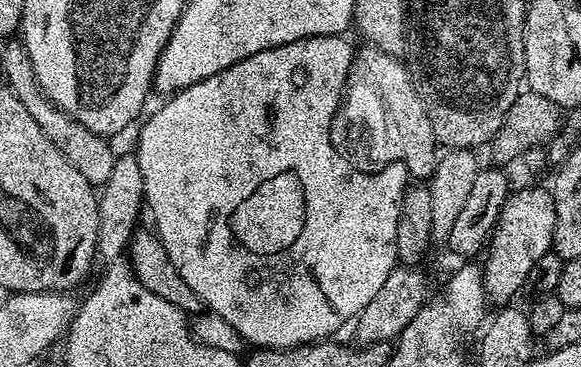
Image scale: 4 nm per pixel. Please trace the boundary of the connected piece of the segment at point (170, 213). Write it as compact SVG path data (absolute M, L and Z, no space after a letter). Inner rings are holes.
M344 35L312 36L251 54L251 58L235 62L235 66L227 66L227 70L211 74L211 78L203 78L203 82L195 82L172 93L162 108L150 114L149 121L137 136L135 155L139 170L143 170L147 212L153 215L152 227L163 242L163 250L167 250L167 258L171 258L171 266L179 270L179 278L183 278L191 290L195 290L206 309L229 322L242 336L244 343L254 349L298 348L301 344L328 341L332 337L329 335L339 331L348 320L349 323L356 321L367 302L379 294L383 282L387 282L399 264L396 230L403 196L411 184L409 171L404 164L394 162L385 168L381 180L377 180L377 176L353 176L353 172L345 172L345 164L333 156L335 146L331 146L329 141L329 127L333 115L341 107L341 97L346 95L355 53L354 46L345 39Z

